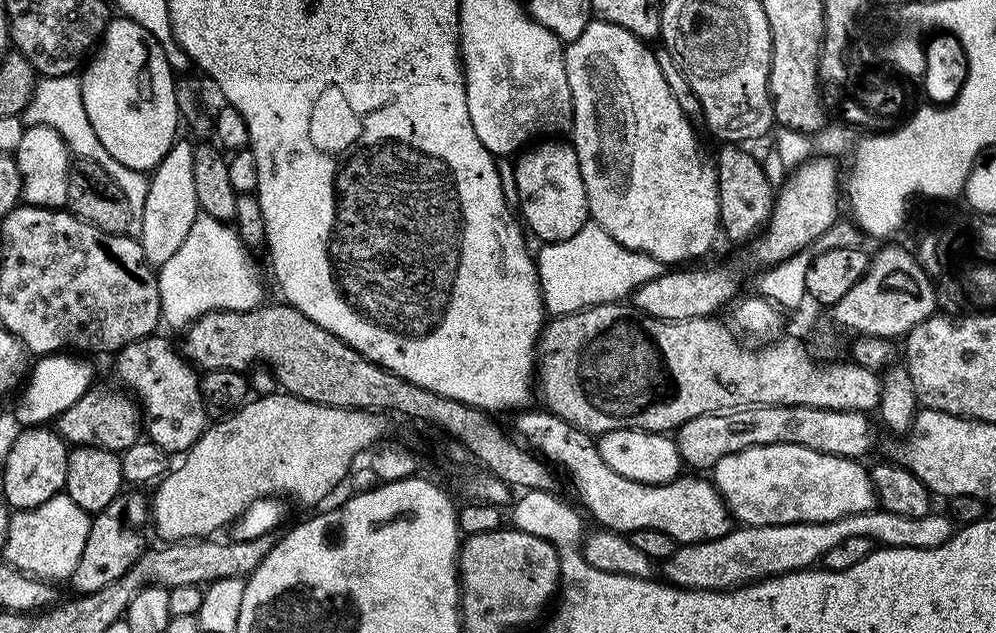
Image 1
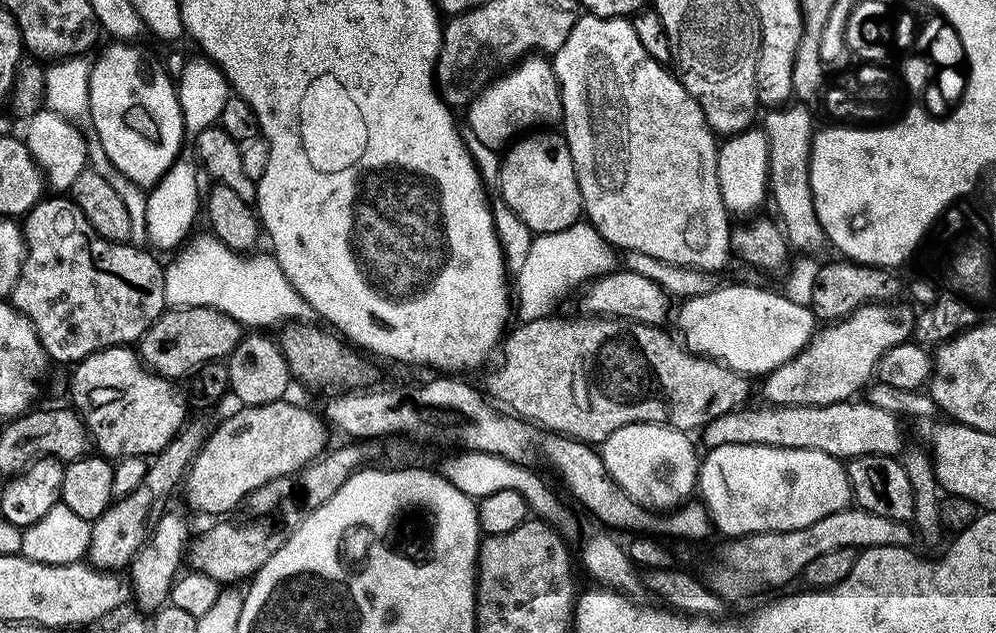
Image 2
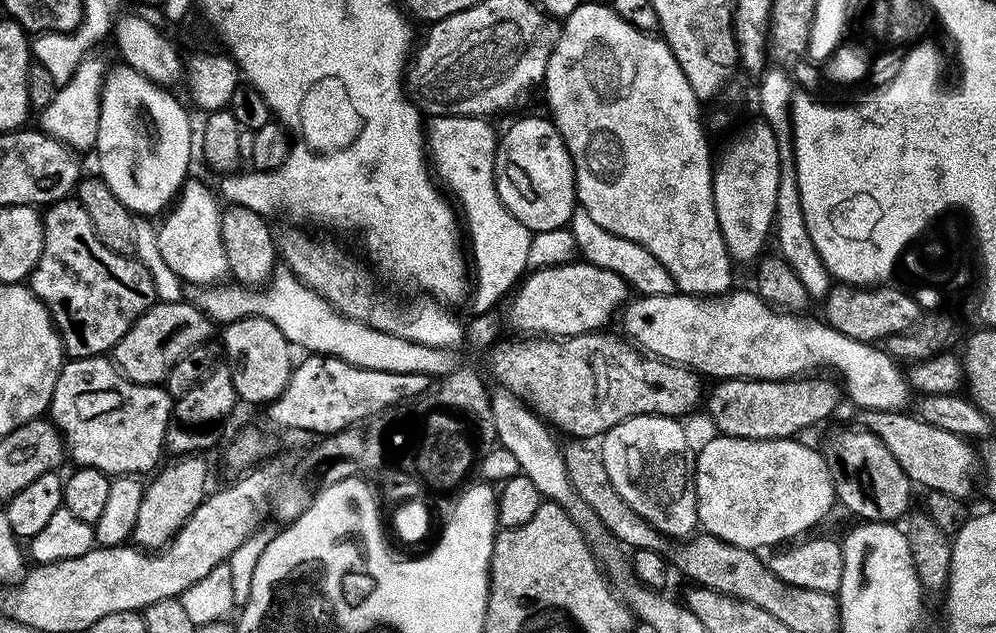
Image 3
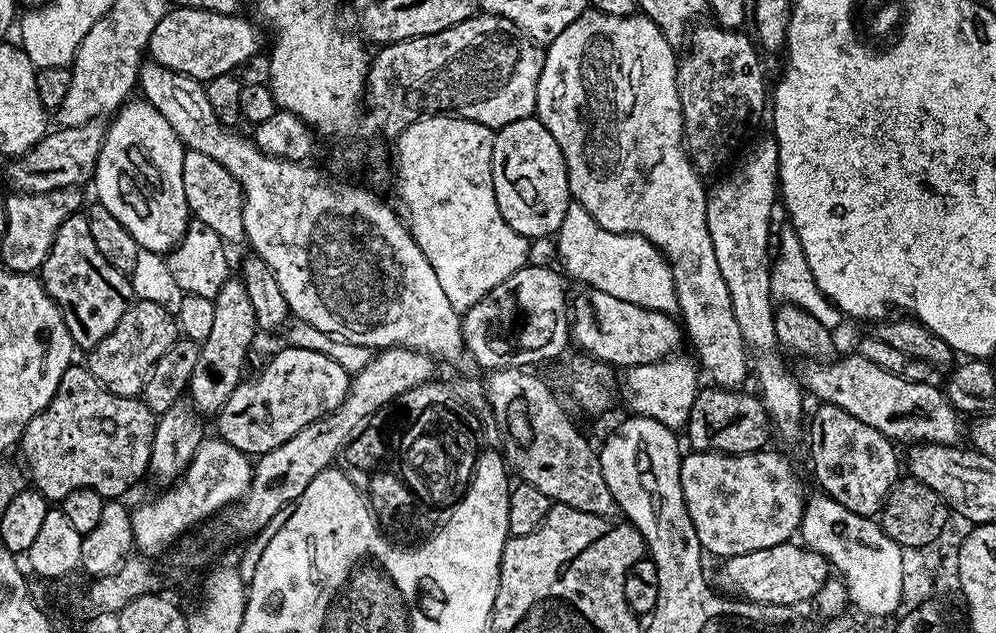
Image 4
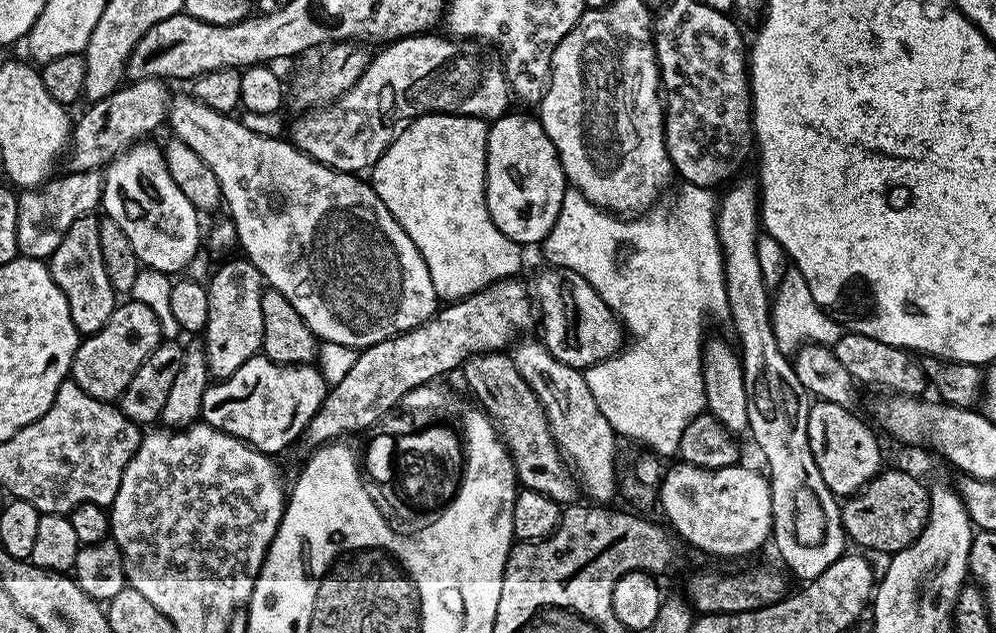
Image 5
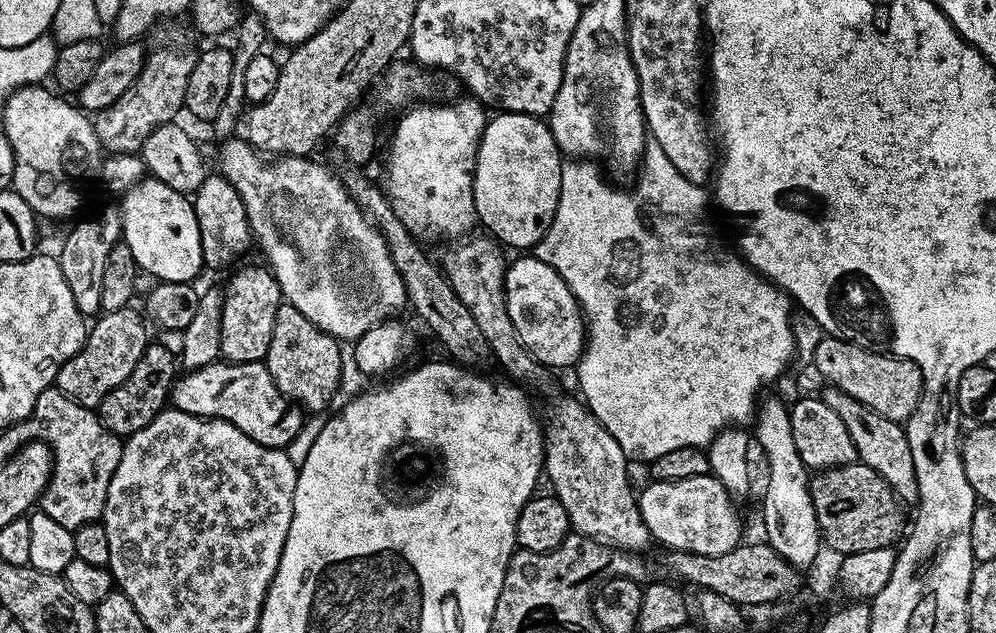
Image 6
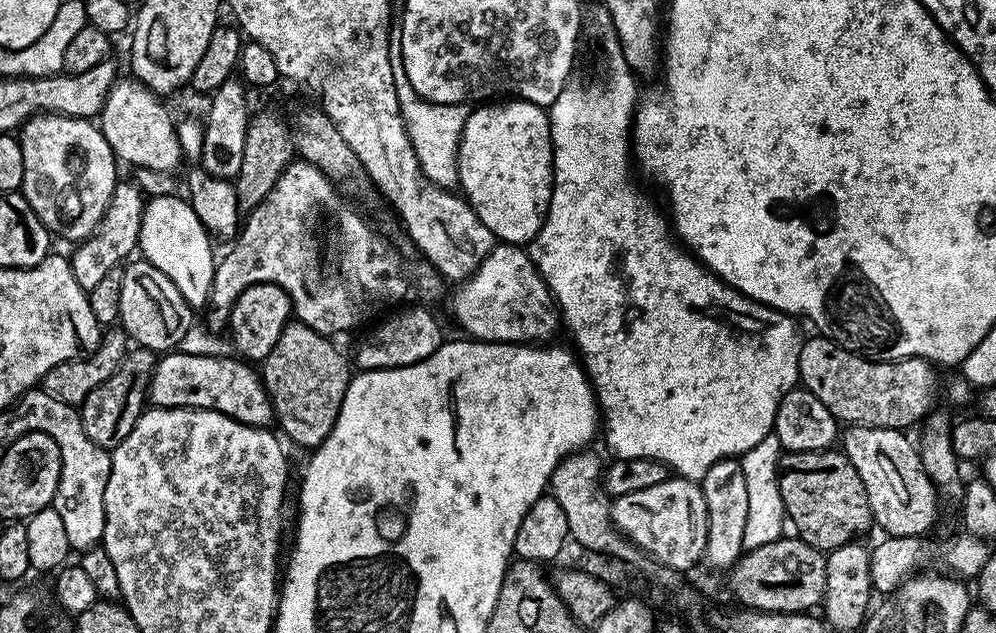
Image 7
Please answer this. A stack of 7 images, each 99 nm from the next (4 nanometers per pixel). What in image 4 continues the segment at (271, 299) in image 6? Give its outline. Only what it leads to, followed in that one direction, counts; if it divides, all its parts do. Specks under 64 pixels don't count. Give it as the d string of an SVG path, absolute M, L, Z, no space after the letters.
M229 278L214 299L214 326L210 336L200 344L198 366L188 383L187 395L201 414L216 414L246 376L244 363L252 348L252 339L258 336L253 303L240 278Z

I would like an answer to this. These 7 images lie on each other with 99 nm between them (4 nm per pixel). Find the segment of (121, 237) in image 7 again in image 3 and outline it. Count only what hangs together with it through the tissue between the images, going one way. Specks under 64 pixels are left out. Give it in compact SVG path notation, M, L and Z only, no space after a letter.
M65 198L49 204L43 217L44 245L30 277L32 292L47 306L69 357L86 358L111 353L133 322L157 303L154 278L140 260L131 255L119 256L101 242L90 222L90 214L86 214L79 200Z

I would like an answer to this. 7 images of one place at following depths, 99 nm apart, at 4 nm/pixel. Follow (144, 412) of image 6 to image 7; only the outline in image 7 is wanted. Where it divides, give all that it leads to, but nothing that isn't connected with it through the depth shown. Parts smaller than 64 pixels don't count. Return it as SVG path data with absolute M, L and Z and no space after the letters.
M139 346L133 347L125 351L124 359L117 364L110 378L106 378L102 386L94 386L94 390L86 394L86 398L78 406L78 411L82 430L86 430L86 438L90 438L90 442L111 450L123 442L130 430L134 430L138 418L146 411L148 388L157 359L156 352Z

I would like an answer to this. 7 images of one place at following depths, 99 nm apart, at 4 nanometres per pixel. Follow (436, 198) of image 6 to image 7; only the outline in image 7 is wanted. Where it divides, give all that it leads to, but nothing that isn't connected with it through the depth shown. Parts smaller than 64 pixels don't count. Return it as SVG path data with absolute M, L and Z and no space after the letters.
M389 43L388 53L394 70L394 82L398 90L400 113L404 116L404 125L408 131L408 140L414 146L414 154L420 163L420 175L440 188L455 189L460 183L458 174L458 150L462 130L468 121L470 111L468 104L435 104L423 100L410 86L406 70L402 66L402 50L399 43Z

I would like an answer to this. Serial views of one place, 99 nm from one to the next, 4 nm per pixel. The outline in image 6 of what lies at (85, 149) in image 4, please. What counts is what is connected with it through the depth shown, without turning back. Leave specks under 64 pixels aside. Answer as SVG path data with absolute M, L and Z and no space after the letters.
M172 32L166 33L164 40L168 44L160 44L145 55L141 73L133 85L112 105L95 113L94 123L101 149L109 153L139 153L146 138L158 126L173 123L179 117L176 115L185 111L186 82L190 82L190 70L194 70L197 53L184 44L172 44L176 40Z

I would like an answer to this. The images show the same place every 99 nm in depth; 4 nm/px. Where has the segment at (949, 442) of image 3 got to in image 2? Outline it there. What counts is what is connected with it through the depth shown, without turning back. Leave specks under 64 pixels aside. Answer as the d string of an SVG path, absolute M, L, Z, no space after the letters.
M853 398L837 404L818 406L786 406L761 403L761 408L741 406L722 414L704 425L705 449L718 446L762 444L779 448L822 450L841 462L855 460L857 456L899 457L905 451L904 432L900 429L897 413L878 410L878 406Z

